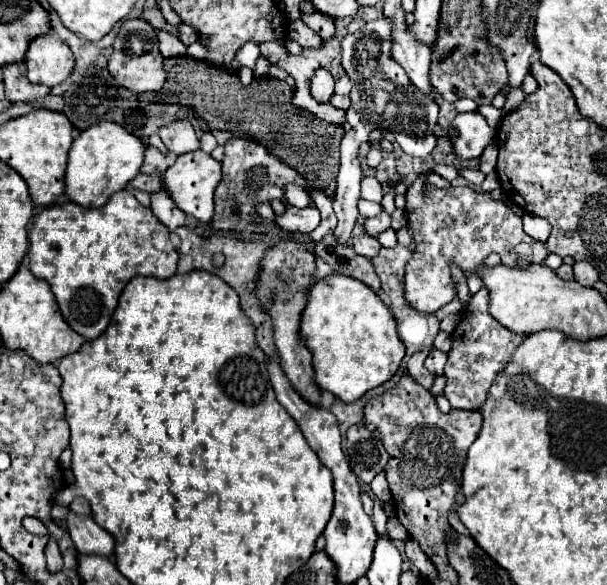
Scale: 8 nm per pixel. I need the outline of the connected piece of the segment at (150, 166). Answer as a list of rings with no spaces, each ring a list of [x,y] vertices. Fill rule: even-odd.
[[[147,147],[145,151],[145,163],[141,167],[141,173],[149,173],[149,175],[159,175],[163,181],[163,171],[167,169],[167,161],[165,157],[155,149],[155,147]]]

